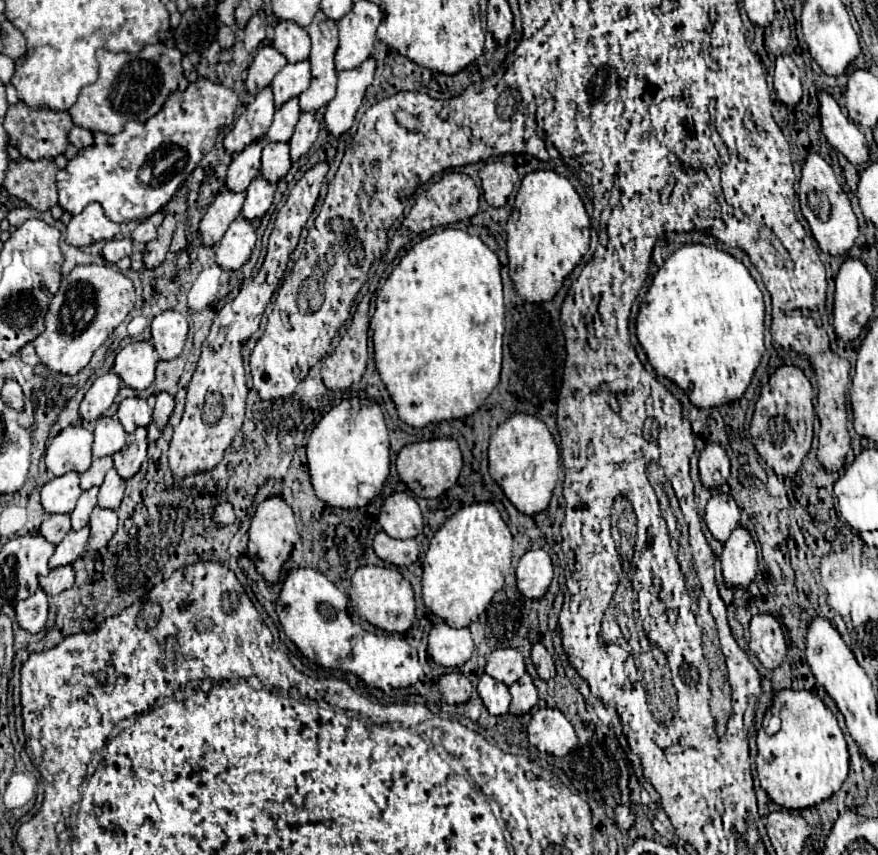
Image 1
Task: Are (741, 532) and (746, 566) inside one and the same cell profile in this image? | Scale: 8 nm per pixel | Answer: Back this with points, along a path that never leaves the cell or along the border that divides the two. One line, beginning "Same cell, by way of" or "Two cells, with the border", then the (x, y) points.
Same cell, by way of (737, 559)

